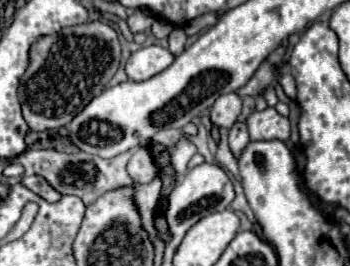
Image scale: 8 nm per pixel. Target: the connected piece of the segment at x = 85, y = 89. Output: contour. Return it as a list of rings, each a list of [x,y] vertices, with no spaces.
[[[107,22],[69,26],[45,36],[31,46],[31,64],[21,78],[19,100],[27,126],[35,132],[61,128],[109,84],[119,68],[121,44],[115,28]]]

